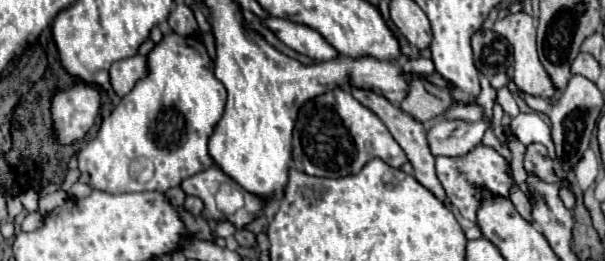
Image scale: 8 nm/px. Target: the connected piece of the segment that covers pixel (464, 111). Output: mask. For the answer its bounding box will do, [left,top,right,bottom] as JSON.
[446,100,482,122]

